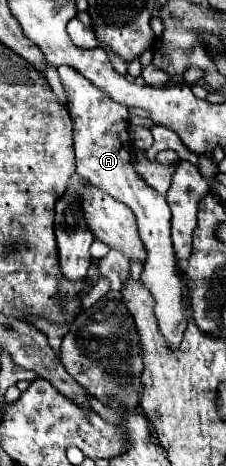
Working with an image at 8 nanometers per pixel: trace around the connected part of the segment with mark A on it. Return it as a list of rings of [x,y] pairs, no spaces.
[[[58,66],[60,80],[68,96],[68,112],[74,122],[74,152],[76,152],[76,174],[86,182],[98,186],[108,196],[126,204],[138,220],[140,238],[148,250],[148,260],[142,270],[140,280],[146,284],[148,292],[154,298],[154,314],[158,320],[158,330],[162,332],[166,346],[178,350],[188,318],[186,318],[186,296],[184,296],[184,278],[176,262],[176,252],[170,238],[170,208],[164,196],[150,188],[132,166],[132,142],[128,138],[128,108],[106,96],[100,88],[94,88],[90,80],[82,78],[74,68]]]

